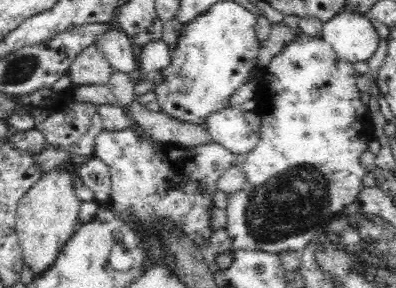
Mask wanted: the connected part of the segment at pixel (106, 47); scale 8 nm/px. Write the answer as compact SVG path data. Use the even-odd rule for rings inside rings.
M116 28L111 31L107 29L99 35L95 44L105 54L114 71L131 73L137 69L137 57L133 55L131 48L132 39L124 31Z

